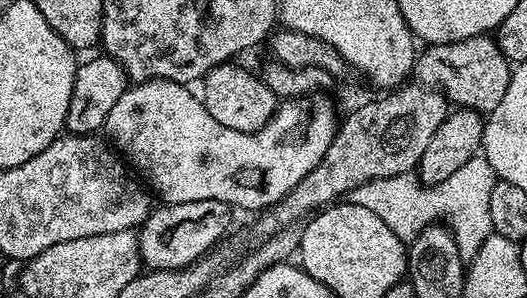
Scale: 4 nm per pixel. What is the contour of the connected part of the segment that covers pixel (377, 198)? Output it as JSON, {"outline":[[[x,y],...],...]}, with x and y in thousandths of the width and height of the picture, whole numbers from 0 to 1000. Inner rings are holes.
{"outline":[[[909,517],[880,544],[880,557],[873,557],[873,570],[858,584],[858,597],[843,597],[833,617],[805,624],[791,587],[767,577],[736,597],[713,597],[706,611],[691,611],[660,648],[660,671],[676,691],[691,691],[691,705],[706,705],[706,718],[721,728],[736,755],[736,772],[744,772],[744,785],[751,785],[751,799],[767,812],[789,802],[816,752],[837,745],[861,792],[869,849],[877,856],[879,876],[888,879],[903,852],[903,839],[918,826],[918,799],[926,799],[937,775],[934,718],[926,718],[926,674],[934,664],[934,624],[939,611],[941,594],[934,557],[924,544],[920,520]]]}

